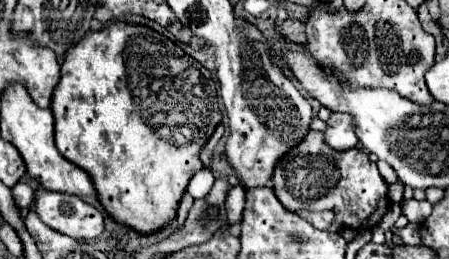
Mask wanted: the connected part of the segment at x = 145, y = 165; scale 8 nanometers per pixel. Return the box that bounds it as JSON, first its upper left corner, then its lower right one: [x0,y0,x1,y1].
[52,22,222,234]

